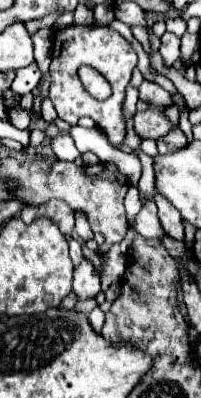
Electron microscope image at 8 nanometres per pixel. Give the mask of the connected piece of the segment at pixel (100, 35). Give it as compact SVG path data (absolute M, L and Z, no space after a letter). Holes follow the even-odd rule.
M69 25L63 29L55 29L53 33L53 55L51 55L51 85L49 85L49 99L55 105L57 115L67 121L69 125L77 125L81 117L91 117L97 127L105 131L111 145L119 147L125 139L125 117L121 105L125 101L125 87L131 81L131 73L137 65L137 53L133 51L131 43L121 37L111 27L93 27L93 25ZM81 65L89 65L97 69L109 83L111 83L111 97L105 101L93 99L83 83L79 81L77 69Z

